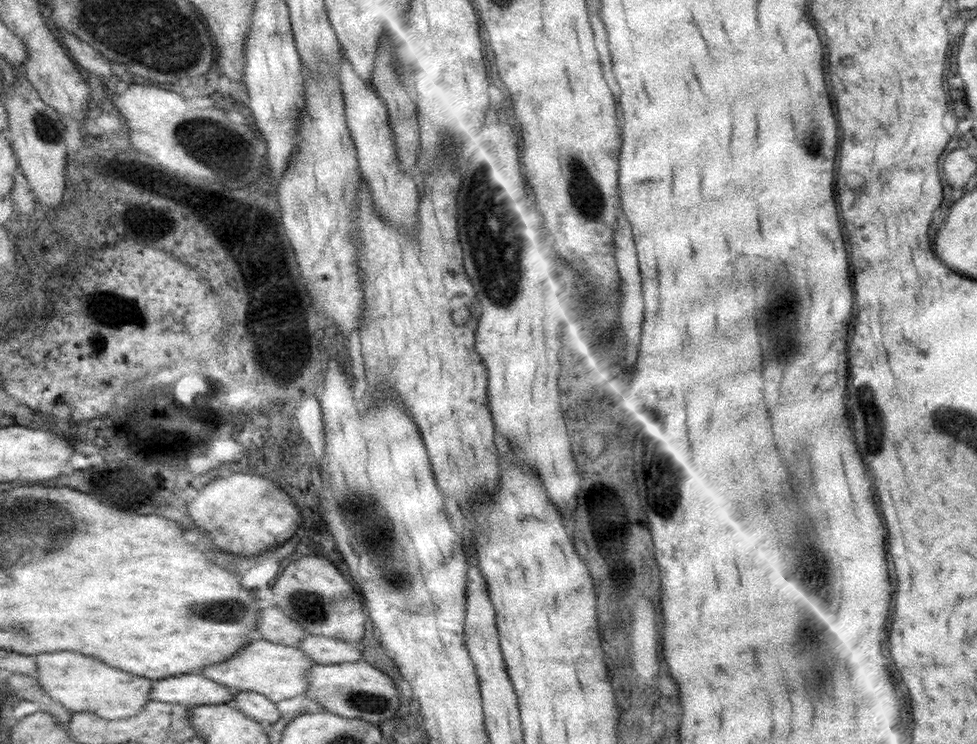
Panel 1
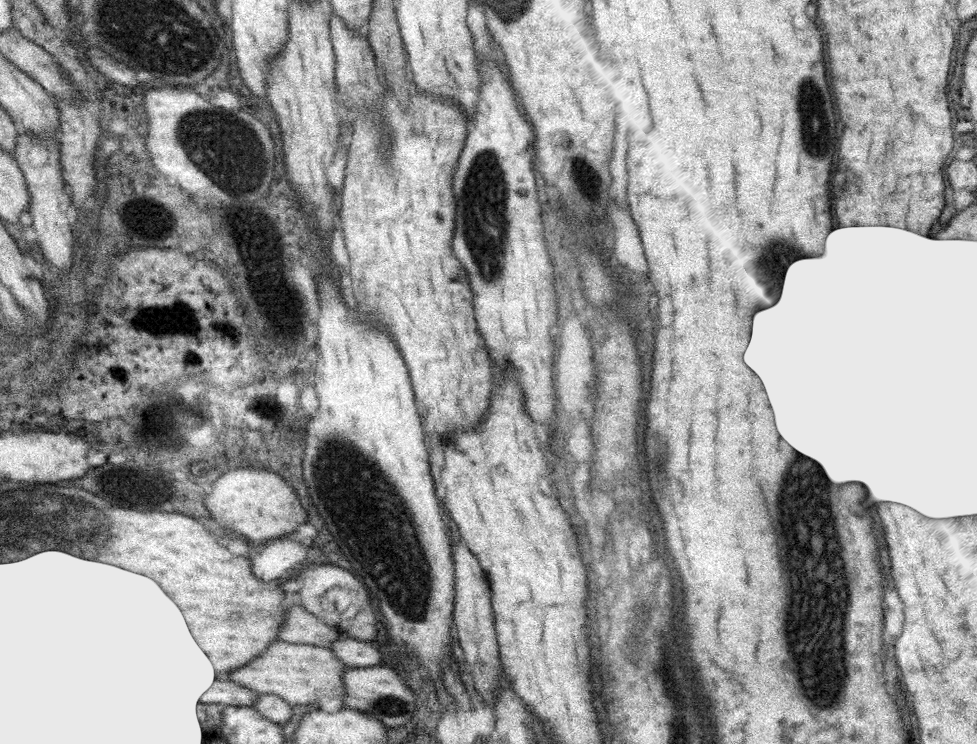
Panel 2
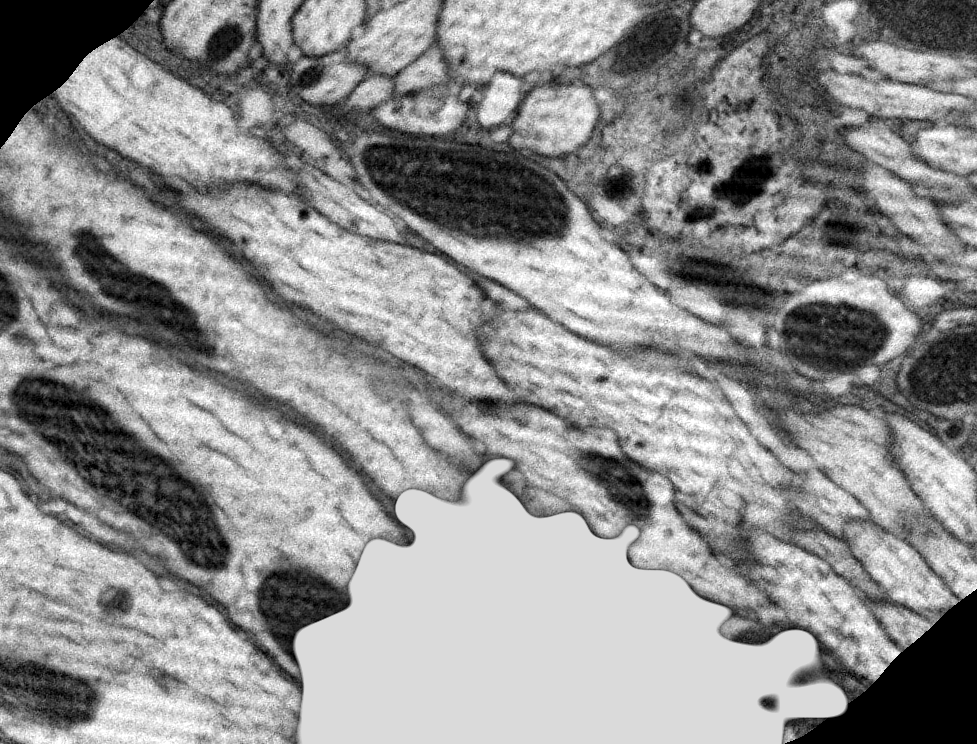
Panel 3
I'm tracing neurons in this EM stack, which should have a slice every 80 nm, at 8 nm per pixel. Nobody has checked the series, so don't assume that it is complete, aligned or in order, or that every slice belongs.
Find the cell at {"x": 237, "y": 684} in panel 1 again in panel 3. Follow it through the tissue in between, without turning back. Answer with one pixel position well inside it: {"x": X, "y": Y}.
{"x": 398, "y": 34}

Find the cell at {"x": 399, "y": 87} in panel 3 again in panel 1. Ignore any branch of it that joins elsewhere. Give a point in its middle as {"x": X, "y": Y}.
{"x": 274, "y": 627}

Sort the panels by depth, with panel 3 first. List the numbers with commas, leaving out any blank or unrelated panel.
3, 2, 1

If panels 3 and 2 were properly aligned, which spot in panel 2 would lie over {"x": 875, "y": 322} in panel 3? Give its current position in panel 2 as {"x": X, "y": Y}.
{"x": 189, "y": 131}

